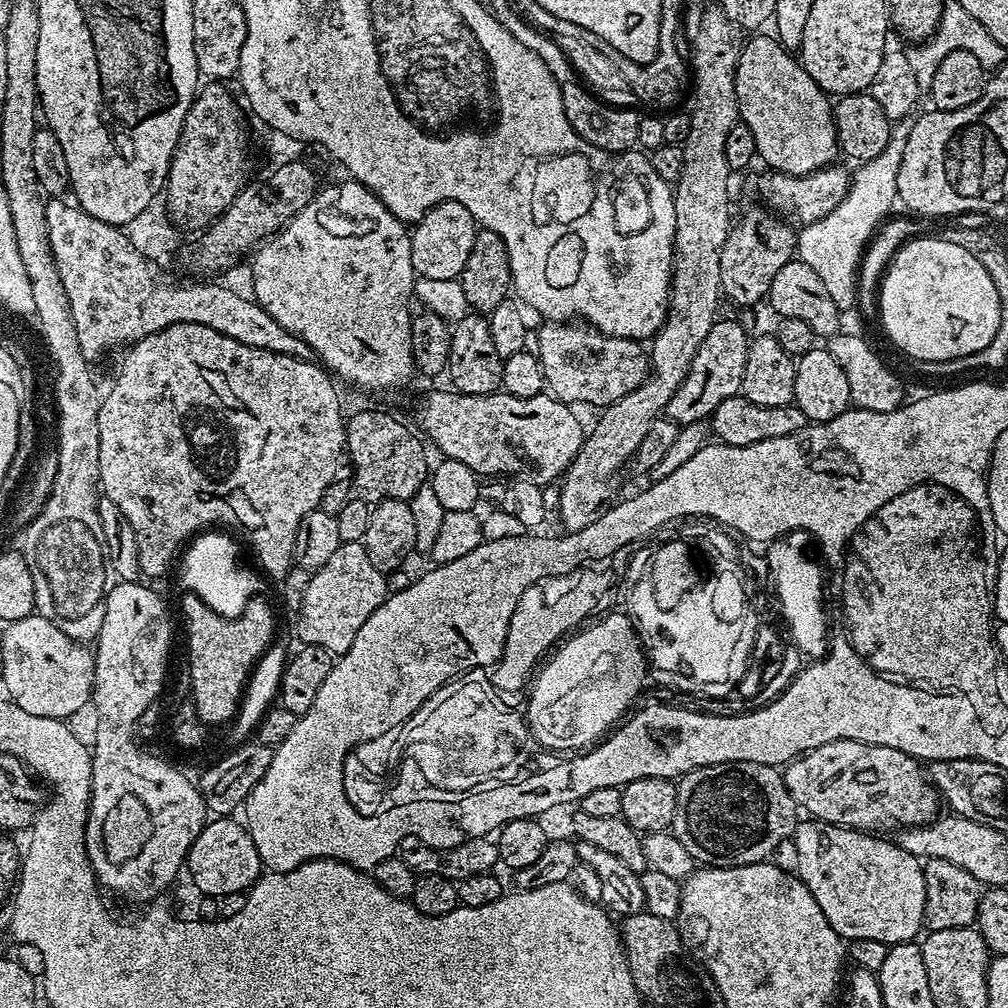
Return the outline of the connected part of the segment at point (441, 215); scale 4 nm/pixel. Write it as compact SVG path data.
M443 200L433 206L428 213L417 220L411 229L410 258L414 262L417 277L460 278L466 266L466 260L473 249L478 225L470 210L462 202Z

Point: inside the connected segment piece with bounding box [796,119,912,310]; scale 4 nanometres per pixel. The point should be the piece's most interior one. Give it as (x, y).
(832, 246)

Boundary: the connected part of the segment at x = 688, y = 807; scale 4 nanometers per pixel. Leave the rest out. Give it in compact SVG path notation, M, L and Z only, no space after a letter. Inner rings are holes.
M722 762L707 764L693 772L683 773L676 784L677 808L670 831L686 846L697 865L710 868L729 868L762 864L784 839L791 837L798 823L798 809L779 767L758 762Z

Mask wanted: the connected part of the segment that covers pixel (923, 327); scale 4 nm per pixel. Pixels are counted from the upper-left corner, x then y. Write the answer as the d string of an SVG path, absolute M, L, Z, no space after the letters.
M924 234L909 239L892 257L879 285L878 320L884 323L889 338L913 361L958 359L985 350L997 334L1000 320L998 290L994 290L994 281L986 274L986 266L982 266L979 255L942 241L939 235Z

